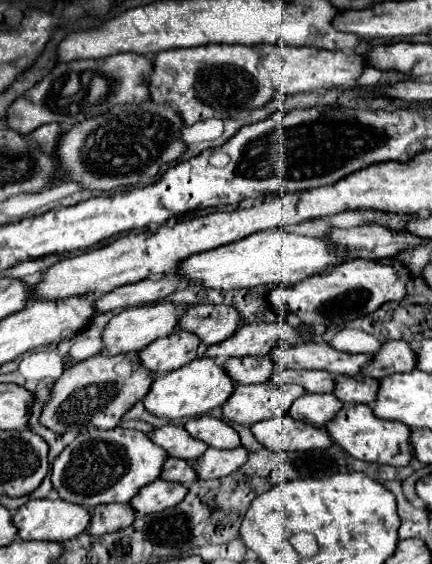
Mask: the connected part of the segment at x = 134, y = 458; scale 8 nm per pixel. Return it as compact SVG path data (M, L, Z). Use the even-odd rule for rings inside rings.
M114 427L110 431L92 429L78 435L54 461L52 485L60 493L60 499L78 503L84 507L96 507L102 503L130 503L130 499L154 479L160 477L168 453L156 447L150 437L136 429Z

